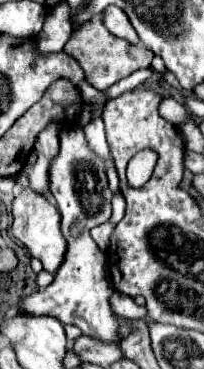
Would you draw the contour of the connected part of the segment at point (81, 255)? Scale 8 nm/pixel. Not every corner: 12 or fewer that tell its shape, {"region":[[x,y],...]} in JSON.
{"region":[[79,125],[61,131],[49,191],[65,261],[19,311],[119,343],[109,261],[105,161]]}

